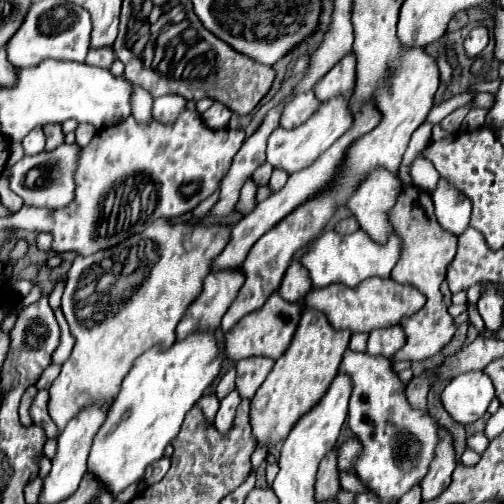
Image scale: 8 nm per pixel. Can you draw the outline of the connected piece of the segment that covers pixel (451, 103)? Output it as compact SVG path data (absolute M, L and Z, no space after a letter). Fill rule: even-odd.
M460 94L460 96L454 96L454 98L450 98L450 100L446 100L446 102L442 102L442 104L438 104L438 106L434 106L430 112L428 112L428 116L426 116L426 120L424 122L430 122L430 124L438 124L438 122L442 122L450 112L454 112L456 108L460 108L460 106L466 106L473 99L473 94Z

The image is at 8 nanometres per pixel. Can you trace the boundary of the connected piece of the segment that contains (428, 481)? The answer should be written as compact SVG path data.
M440 428L440 442L436 446L436 458L430 466L430 474L420 484L422 502L434 500L448 488L454 468L456 468L456 458L454 458L454 448L452 448L452 436L448 434L448 430Z

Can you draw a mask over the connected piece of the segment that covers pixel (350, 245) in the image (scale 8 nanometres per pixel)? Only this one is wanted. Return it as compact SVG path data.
M356 230L354 234L340 236L336 232L324 232L318 236L310 248L300 258L300 264L308 270L312 288L326 288L330 284L344 284L348 288L356 288L366 278L390 278L390 273L400 257L400 238L393 232L386 246L376 246L364 230Z

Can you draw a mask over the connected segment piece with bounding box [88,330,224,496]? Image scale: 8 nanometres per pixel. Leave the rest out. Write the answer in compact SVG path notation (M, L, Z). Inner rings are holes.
M214 330L194 332L166 350L152 346L136 360L136 366L122 382L104 428L100 428L94 438L88 458L88 470L92 470L114 496L140 480L148 464L162 458L164 448L178 436L186 412L220 376L222 360L224 354L220 352Z

